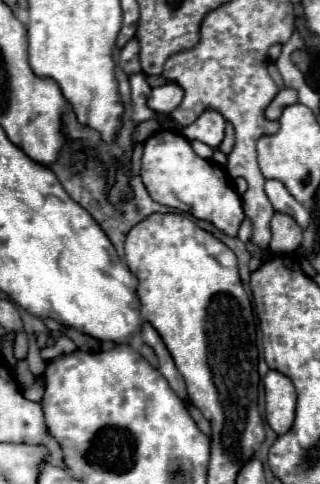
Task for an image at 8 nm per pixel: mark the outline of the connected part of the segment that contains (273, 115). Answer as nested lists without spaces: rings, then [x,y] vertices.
[[[282,89],[282,91],[272,99],[272,103],[268,105],[268,109],[266,109],[266,119],[276,121],[276,119],[280,117],[280,113],[284,111],[284,107],[294,105],[296,101],[298,101],[298,95],[296,95],[294,89]]]

